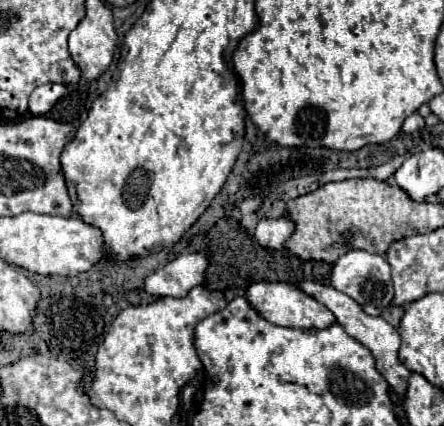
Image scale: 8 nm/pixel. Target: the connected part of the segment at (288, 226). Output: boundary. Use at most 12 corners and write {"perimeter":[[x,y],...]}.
{"perimeter":[[289,217],[261,219],[255,239],[281,249],[295,225]]}

